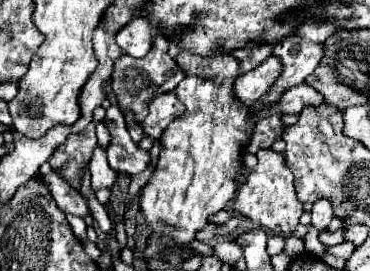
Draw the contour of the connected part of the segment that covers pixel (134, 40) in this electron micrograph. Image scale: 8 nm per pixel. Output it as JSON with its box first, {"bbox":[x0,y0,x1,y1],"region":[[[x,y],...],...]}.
{"bbox":[115,16,163,58],"region":[[[137,16],[131,18],[131,22],[127,22],[117,32],[115,40],[125,54],[131,54],[133,58],[143,58],[147,50],[151,50],[151,38],[155,38],[155,34],[163,34],[163,32],[159,28],[153,28],[151,22],[147,22],[147,18]]]}

